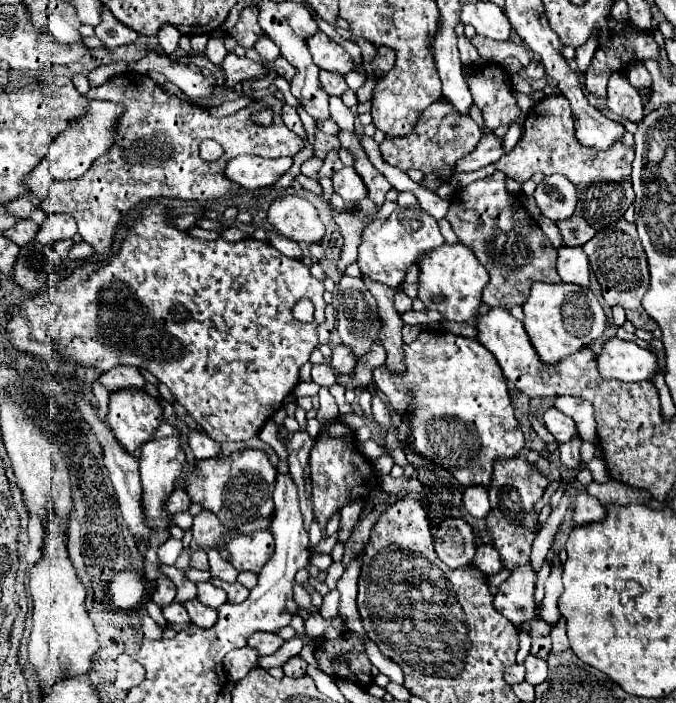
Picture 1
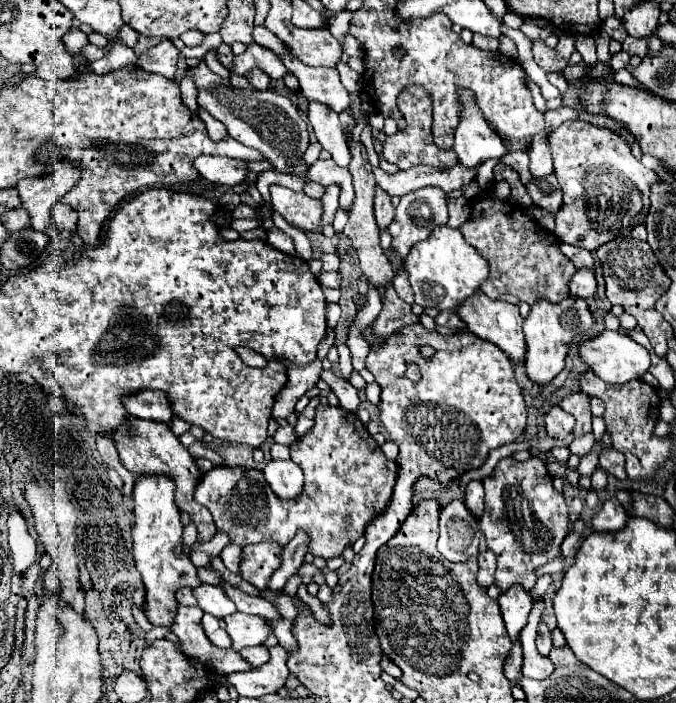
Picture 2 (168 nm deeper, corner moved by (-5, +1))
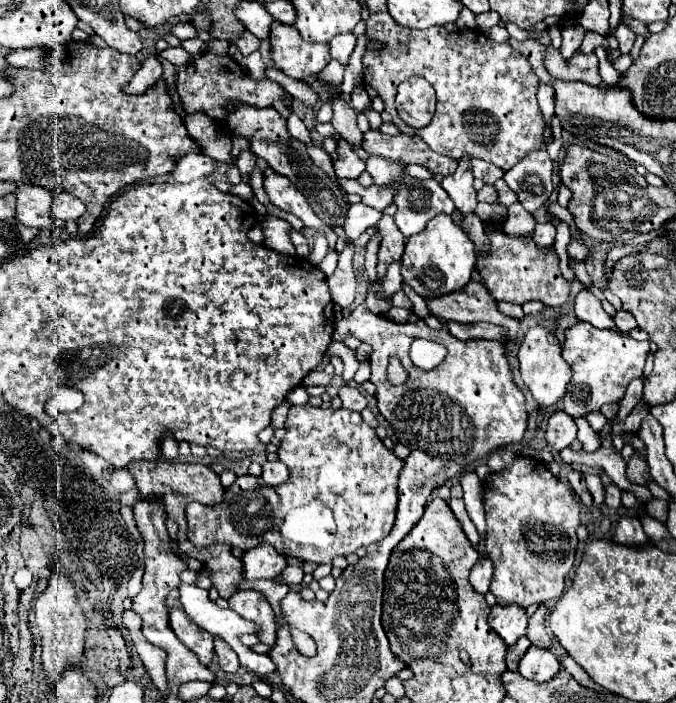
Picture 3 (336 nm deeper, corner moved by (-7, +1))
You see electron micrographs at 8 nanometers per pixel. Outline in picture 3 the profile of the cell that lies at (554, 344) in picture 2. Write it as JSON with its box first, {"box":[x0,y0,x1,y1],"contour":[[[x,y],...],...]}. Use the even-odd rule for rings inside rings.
{"box":[518,326,570,406],"contour":[[[546,326],[530,328],[520,344],[518,362],[520,362],[520,376],[540,406],[552,406],[564,396],[566,386],[570,382],[570,366],[562,358],[560,340],[552,330],[548,330]]]}

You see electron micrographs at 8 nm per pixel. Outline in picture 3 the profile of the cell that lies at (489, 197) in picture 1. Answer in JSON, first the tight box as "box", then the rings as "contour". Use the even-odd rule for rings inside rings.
{"box":[476,230,570,306],"contour":[[[488,230],[490,250],[478,254],[476,270],[482,276],[482,284],[488,288],[494,300],[506,300],[524,304],[530,300],[540,300],[546,306],[562,306],[570,296],[570,282],[560,272],[560,258],[554,246],[540,248],[530,236],[512,238],[502,230]]]}

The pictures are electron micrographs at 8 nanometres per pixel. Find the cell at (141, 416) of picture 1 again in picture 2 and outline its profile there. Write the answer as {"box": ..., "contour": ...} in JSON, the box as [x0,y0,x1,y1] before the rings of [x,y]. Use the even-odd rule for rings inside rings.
{"box":[114,416,218,542],"contour":[[[130,416],[126,426],[122,426],[118,432],[114,432],[114,442],[120,454],[122,464],[136,474],[166,474],[174,480],[176,484],[176,506],[180,508],[180,512],[188,512],[192,518],[192,524],[196,524],[198,530],[198,542],[208,542],[214,538],[214,534],[218,532],[210,512],[200,506],[194,500],[194,488],[196,484],[200,484],[202,480],[202,472],[198,470],[192,454],[180,444],[180,440],[172,434],[170,426],[166,428],[166,424],[162,422],[154,422],[154,420],[142,420],[142,418],[134,418]]]}

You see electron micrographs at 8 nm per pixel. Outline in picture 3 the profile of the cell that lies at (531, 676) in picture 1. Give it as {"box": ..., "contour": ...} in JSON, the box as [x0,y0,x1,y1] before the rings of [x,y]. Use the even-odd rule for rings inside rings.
{"box":[518,646,560,682],"contour":[[[530,646],[518,666],[518,672],[524,678],[534,682],[546,682],[554,678],[558,670],[560,670],[560,662],[556,660],[556,656],[550,650],[544,650],[538,646]]]}

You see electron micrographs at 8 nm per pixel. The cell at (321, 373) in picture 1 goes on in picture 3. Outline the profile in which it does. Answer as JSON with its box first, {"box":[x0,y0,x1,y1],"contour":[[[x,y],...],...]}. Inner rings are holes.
{"box":[338,386,366,412],"contour":[[[342,386],[338,390],[338,396],[342,400],[342,406],[348,408],[348,410],[354,410],[354,412],[362,412],[366,408],[366,398],[352,386]]]}

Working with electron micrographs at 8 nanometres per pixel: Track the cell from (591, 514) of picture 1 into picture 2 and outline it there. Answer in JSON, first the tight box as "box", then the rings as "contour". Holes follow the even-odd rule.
{"box":[594,500,628,532],"contour":[[[606,500],[600,508],[600,512],[594,516],[594,530],[598,532],[618,532],[626,526],[628,514],[622,508],[622,504],[616,500]]]}

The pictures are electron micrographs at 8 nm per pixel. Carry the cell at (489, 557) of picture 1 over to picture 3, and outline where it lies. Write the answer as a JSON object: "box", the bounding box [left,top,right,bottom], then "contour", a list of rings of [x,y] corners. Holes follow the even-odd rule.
{"box":[470,556,494,594],"contour":[[[482,556],[476,562],[476,566],[472,568],[472,572],[470,572],[470,584],[474,586],[476,592],[480,592],[480,594],[486,594],[488,592],[490,580],[492,580],[492,572],[494,572],[492,560],[486,558],[486,556]]]}

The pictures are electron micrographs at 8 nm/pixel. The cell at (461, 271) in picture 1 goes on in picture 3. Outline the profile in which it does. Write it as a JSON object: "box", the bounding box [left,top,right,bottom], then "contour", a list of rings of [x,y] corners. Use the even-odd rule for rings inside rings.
{"box":[402,214,476,300],"contour":[[[446,214],[436,216],[434,220],[428,222],[424,232],[408,238],[402,256],[404,282],[424,300],[440,298],[462,290],[470,282],[474,266],[476,266],[476,254],[474,254],[472,240]]]}

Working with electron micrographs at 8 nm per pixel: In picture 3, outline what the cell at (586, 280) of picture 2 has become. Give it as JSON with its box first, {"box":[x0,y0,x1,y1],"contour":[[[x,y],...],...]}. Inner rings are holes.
{"box":[574,288,616,330],"contour":[[[584,288],[584,290],[580,290],[580,294],[576,296],[574,312],[576,312],[578,320],[590,322],[590,324],[594,324],[596,328],[608,328],[608,330],[616,328],[614,320],[604,312],[604,308],[602,308],[600,300],[598,300],[592,292],[588,292],[586,288]]]}

